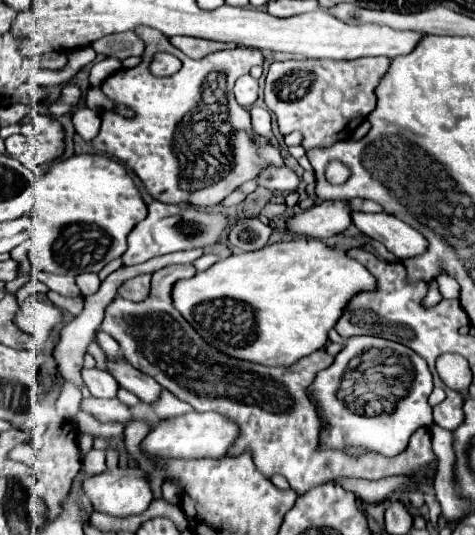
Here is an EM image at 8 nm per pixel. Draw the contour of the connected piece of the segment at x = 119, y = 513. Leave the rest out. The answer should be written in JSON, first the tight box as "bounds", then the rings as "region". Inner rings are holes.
{"bounds":[83,469,153,517],"region":[[[107,469],[95,477],[87,477],[83,481],[83,493],[91,501],[95,511],[107,513],[111,517],[127,517],[127,515],[139,515],[143,513],[151,499],[153,493],[147,483],[147,475],[141,469]]]}

